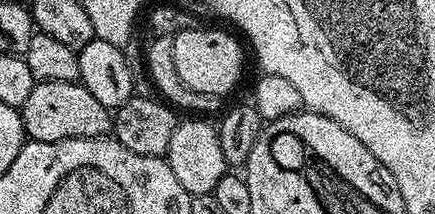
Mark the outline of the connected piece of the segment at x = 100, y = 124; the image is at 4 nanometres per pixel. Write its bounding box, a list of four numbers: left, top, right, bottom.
[20,81,112,141]

